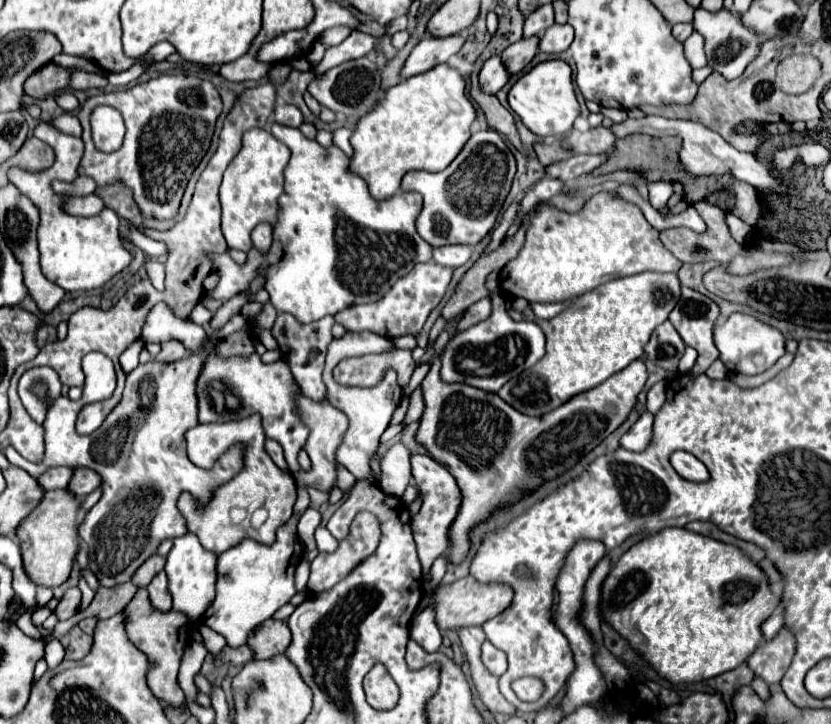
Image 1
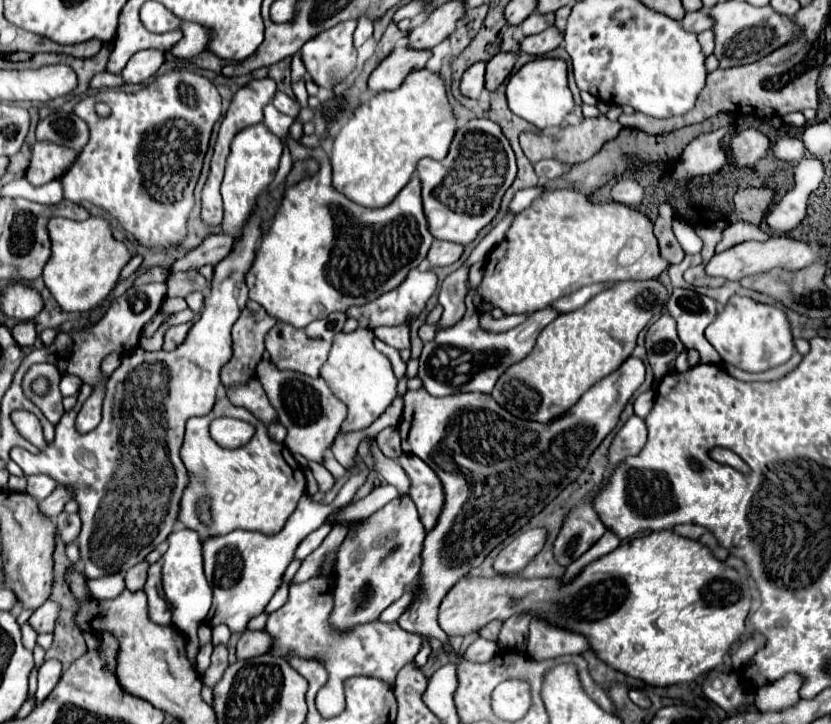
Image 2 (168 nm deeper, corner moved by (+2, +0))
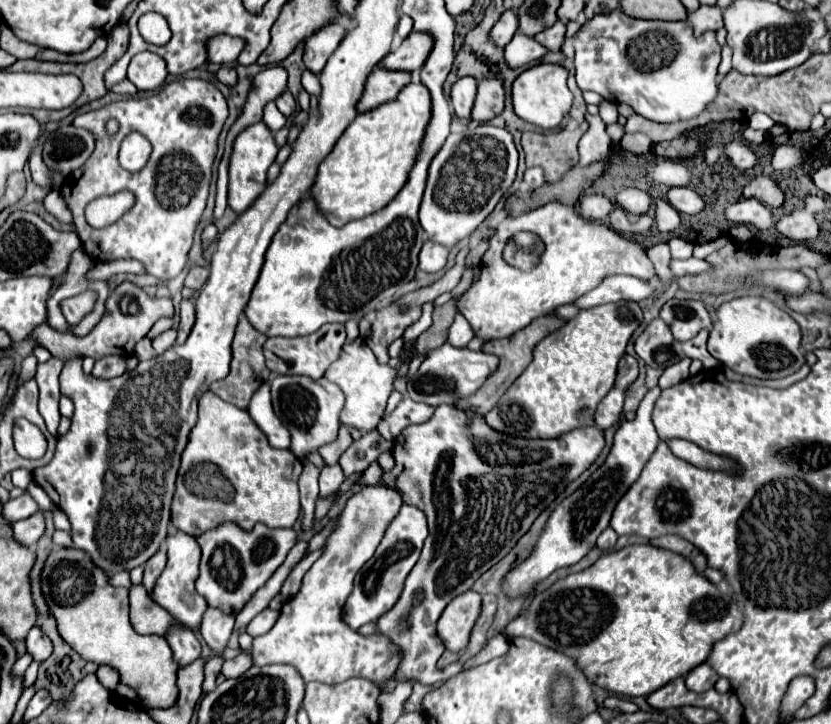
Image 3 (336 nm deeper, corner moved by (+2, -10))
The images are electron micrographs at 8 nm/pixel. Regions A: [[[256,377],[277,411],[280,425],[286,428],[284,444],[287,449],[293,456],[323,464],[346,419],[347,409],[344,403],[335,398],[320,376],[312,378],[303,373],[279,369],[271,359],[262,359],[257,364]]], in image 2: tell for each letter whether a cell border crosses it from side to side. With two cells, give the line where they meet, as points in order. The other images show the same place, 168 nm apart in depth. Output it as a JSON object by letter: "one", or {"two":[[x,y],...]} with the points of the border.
{"A":"one"}

